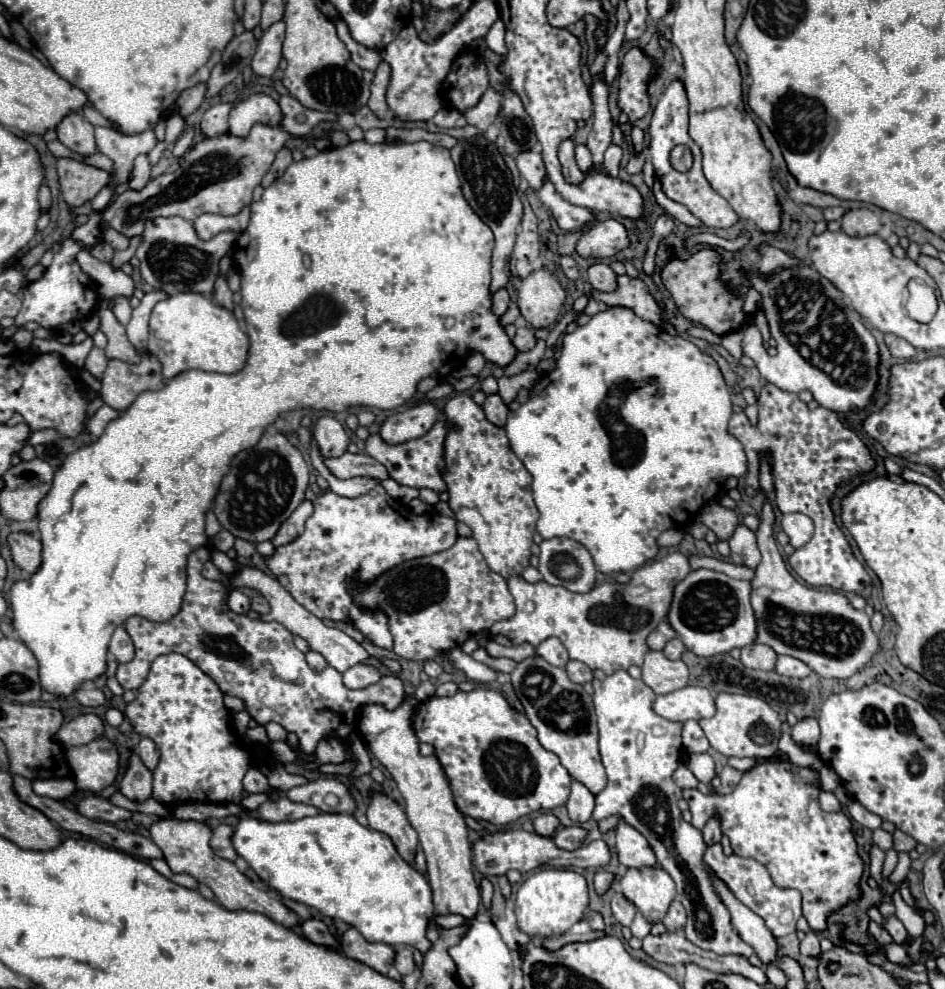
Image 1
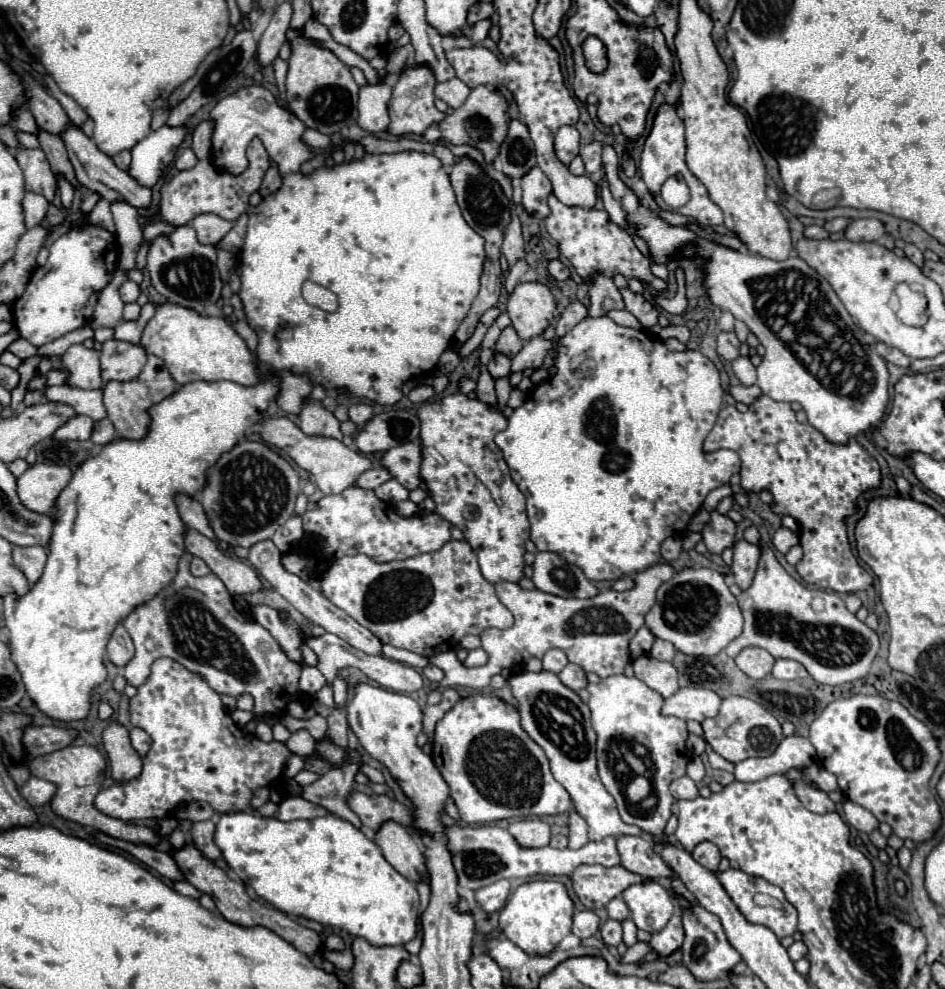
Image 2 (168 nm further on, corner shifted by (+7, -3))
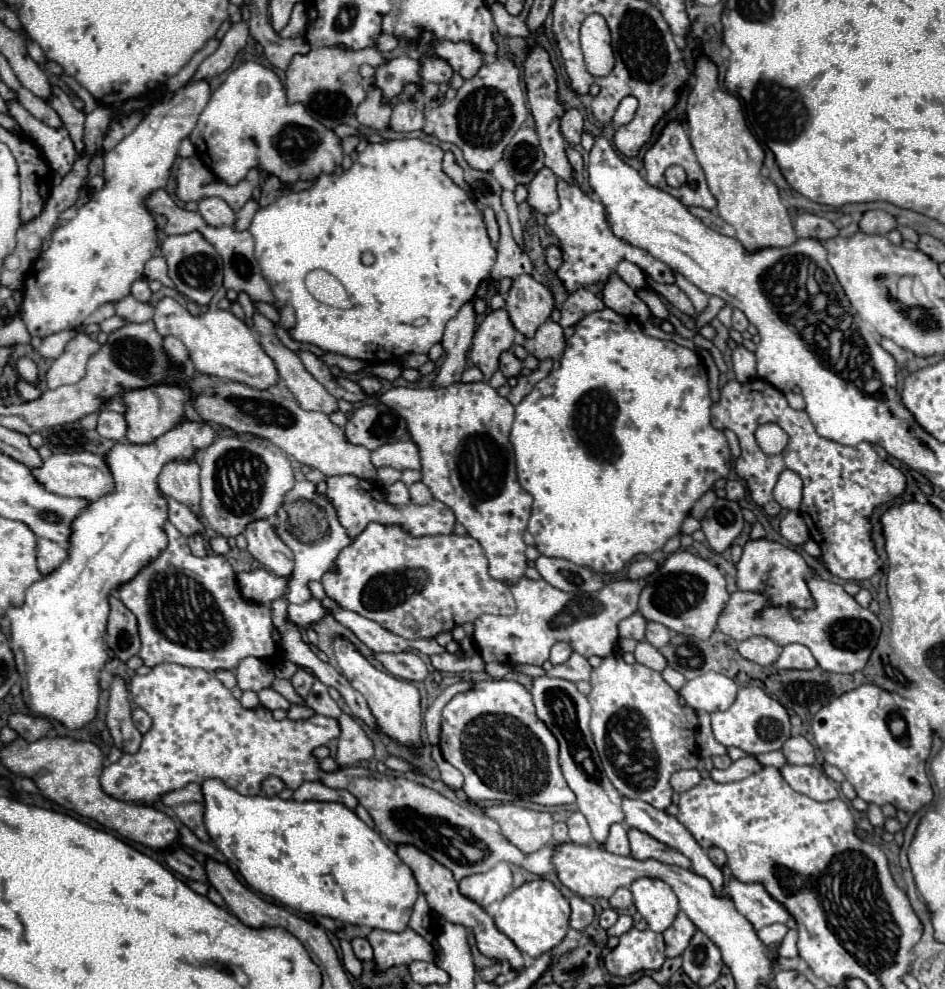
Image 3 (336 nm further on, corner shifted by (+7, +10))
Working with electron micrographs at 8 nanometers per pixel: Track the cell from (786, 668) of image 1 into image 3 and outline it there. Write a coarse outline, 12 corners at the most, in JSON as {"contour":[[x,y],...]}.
{"contour":[[802,644],[784,646],[776,668],[816,668]]}

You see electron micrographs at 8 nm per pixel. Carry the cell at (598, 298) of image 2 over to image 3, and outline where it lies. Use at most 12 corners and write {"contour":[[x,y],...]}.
{"contour":[[618,274],[602,290],[608,308],[648,322],[650,310]]}

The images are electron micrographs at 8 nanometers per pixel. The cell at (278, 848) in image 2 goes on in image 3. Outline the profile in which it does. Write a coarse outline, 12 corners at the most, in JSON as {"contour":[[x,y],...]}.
{"contour":[[202,784],[212,842],[296,913],[402,932],[418,884],[340,802]]}

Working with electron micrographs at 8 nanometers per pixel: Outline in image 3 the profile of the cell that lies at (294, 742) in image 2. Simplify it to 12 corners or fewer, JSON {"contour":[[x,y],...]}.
{"contour":[[276,678],[272,688],[290,704],[304,704],[290,680]]}

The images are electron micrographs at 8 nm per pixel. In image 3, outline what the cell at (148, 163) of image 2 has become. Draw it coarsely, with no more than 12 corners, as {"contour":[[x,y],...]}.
{"contour":[[208,100],[150,108],[104,188],[52,232],[22,320],[46,338],[128,296],[156,248],[144,206]]}

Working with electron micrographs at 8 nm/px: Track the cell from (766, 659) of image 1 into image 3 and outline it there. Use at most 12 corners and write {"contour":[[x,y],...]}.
{"contour":[[754,636],[738,644],[750,662],[768,666],[782,648],[768,638]]}

